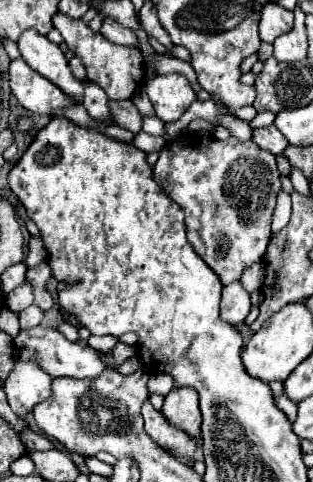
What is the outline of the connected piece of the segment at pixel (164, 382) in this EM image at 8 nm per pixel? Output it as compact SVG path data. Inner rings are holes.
M152 374L148 380L150 392L170 392L174 388L174 378L170 374Z

